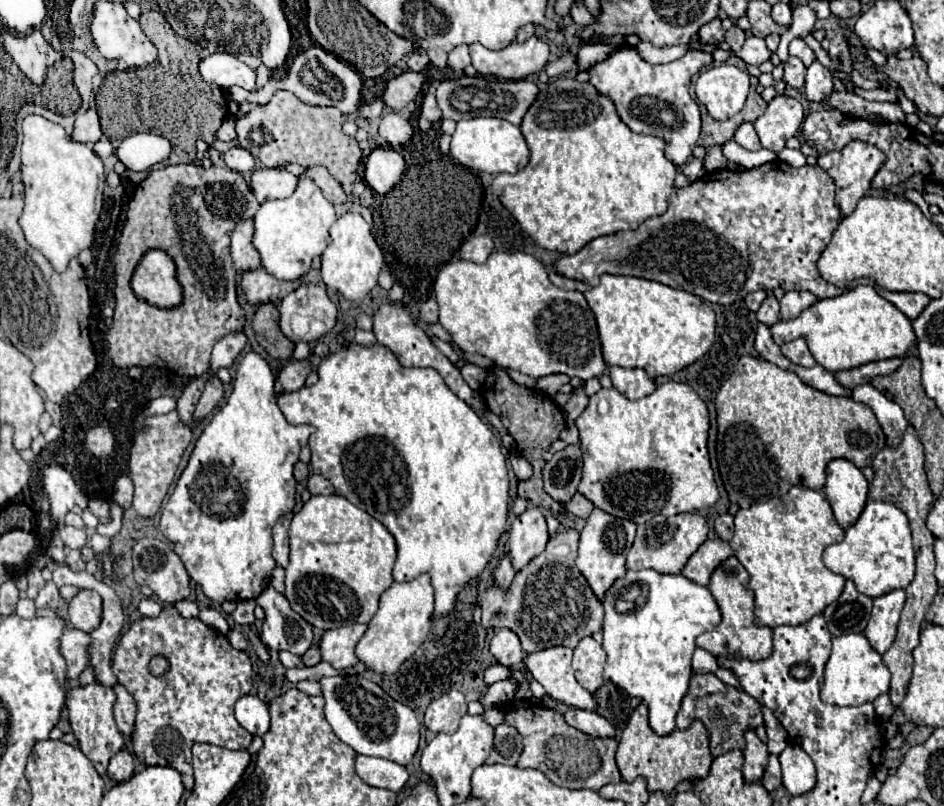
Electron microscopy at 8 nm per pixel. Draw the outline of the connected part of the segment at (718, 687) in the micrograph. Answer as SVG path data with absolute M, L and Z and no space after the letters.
M693 672L691 682L689 682L689 690L681 702L681 710L677 714L677 728L685 730L689 728L689 724L699 718L703 720L703 724L709 730L711 736L711 754L713 756L721 756L725 752L731 752L735 748L743 750L745 748L745 730L749 728L759 728L765 724L763 720L763 712L761 712L761 704L751 698L747 692L737 690L733 686L723 684L715 674L707 672L707 674L699 674Z

